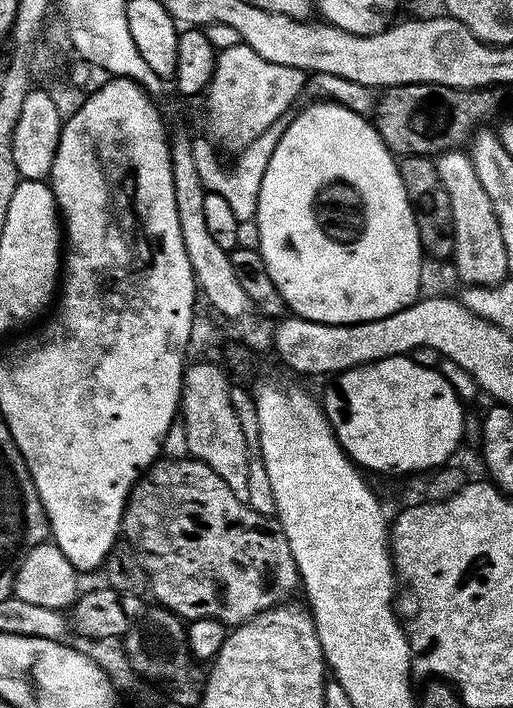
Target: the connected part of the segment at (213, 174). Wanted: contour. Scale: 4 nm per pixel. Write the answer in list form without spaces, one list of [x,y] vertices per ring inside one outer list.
[[[269,130],[262,133],[248,147],[239,149],[235,153],[236,161],[229,168],[216,157],[215,152],[212,150],[213,145],[207,139],[204,139],[205,141],[198,140],[198,138],[192,140],[192,154],[194,156],[194,166],[198,168],[198,178],[203,182],[208,192],[226,198],[230,210],[234,210],[234,218],[237,222],[245,222],[244,220],[252,222],[256,219],[258,194],[262,186],[262,178],[266,174],[268,159],[272,157],[277,139],[278,136],[275,131]]]

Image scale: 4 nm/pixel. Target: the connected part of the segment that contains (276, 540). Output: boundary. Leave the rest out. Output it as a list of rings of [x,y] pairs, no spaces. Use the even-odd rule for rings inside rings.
[[[167,458],[157,459],[156,463],[144,469],[135,486],[128,494],[128,505],[124,508],[124,523],[122,525],[122,536],[139,553],[143,560],[144,568],[148,573],[148,587],[151,595],[156,595],[157,605],[163,606],[167,611],[176,613],[185,621],[194,620],[216,620],[225,626],[235,626],[244,624],[252,620],[260,612],[265,612],[268,608],[274,608],[277,604],[287,601],[292,591],[301,587],[300,572],[296,569],[294,554],[290,554],[290,546],[286,542],[283,532],[275,527],[268,528],[269,517],[253,512],[252,508],[241,497],[230,490],[226,481],[214,471],[209,464],[204,464],[201,460],[185,458],[183,460],[169,460]]]

